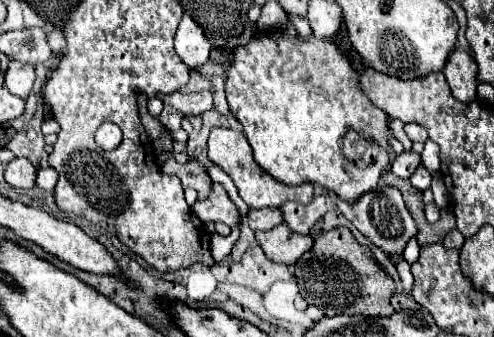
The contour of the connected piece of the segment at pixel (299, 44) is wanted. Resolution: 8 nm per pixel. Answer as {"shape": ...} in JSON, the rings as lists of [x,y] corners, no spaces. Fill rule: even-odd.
{"shape":[[[279,30],[261,32],[255,40],[249,40],[247,46],[233,50],[231,66],[225,72],[225,90],[231,114],[241,122],[247,142],[253,148],[255,162],[283,184],[301,184],[313,182],[325,190],[335,192],[347,202],[355,202],[363,192],[377,186],[381,172],[387,168],[389,158],[379,156],[367,168],[359,168],[341,154],[341,138],[352,128],[373,146],[379,146],[383,152],[389,148],[389,116],[377,108],[365,94],[359,82],[359,74],[353,70],[345,52],[333,42],[317,36],[295,36],[289,38]]]}

